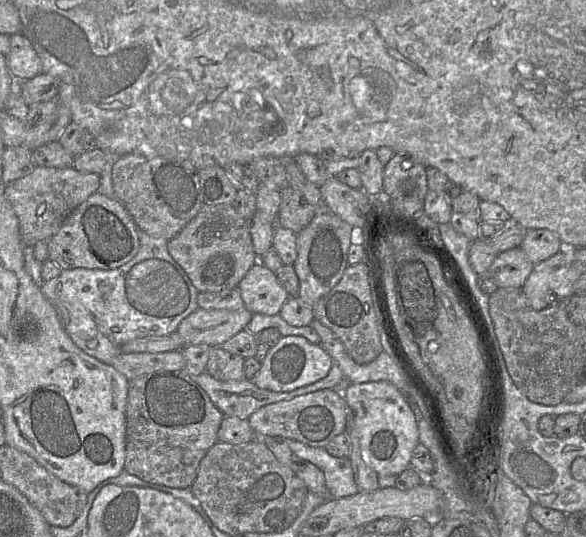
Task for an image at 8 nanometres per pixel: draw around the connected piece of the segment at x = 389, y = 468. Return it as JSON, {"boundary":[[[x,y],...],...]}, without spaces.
{"boundary":[[[388,381],[350,384],[344,400],[353,415],[361,456],[378,476],[400,475],[408,467],[413,450],[419,444],[415,416],[398,388]]]}

